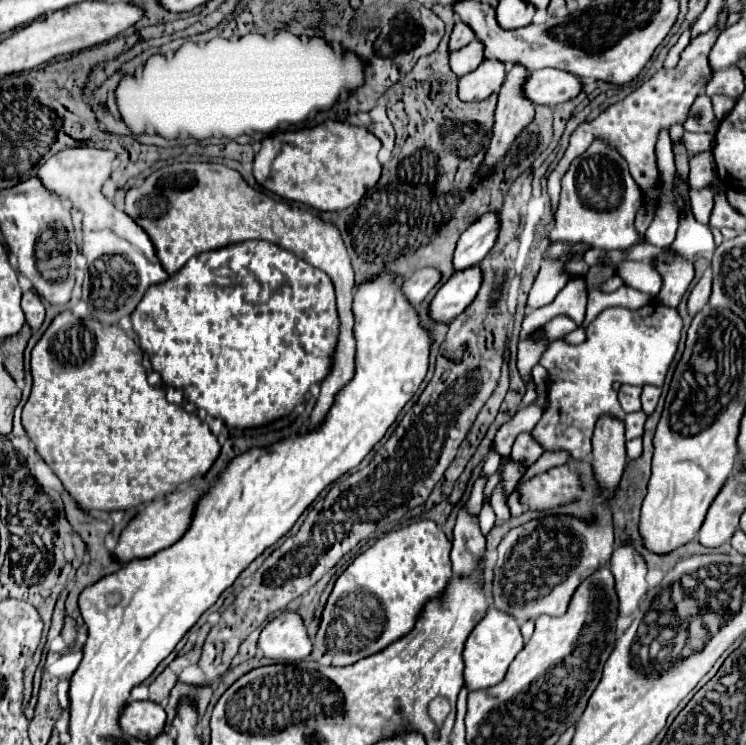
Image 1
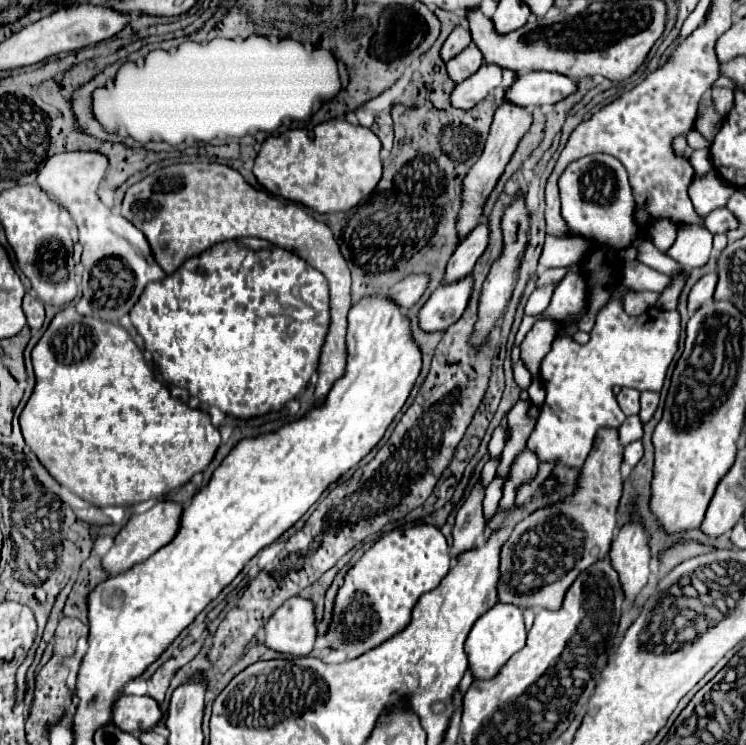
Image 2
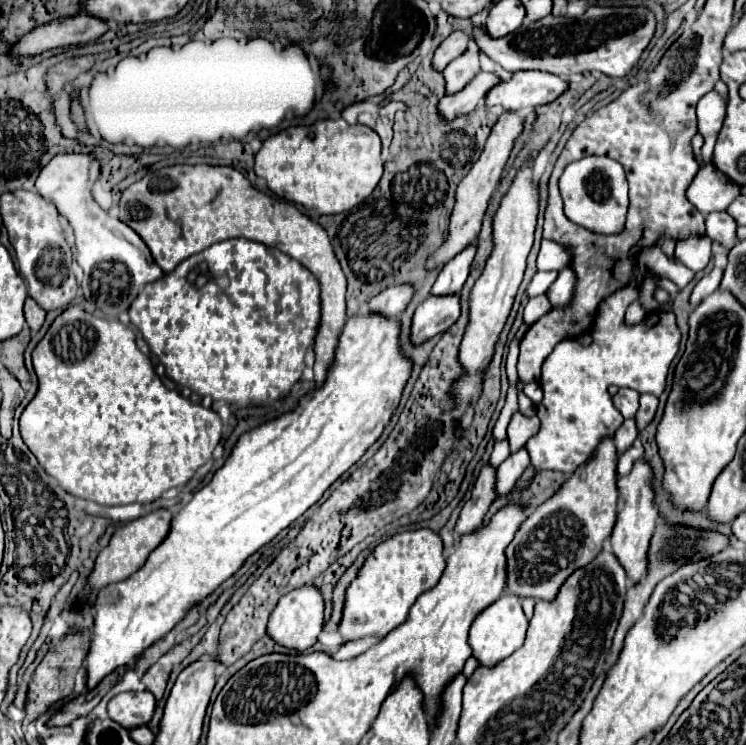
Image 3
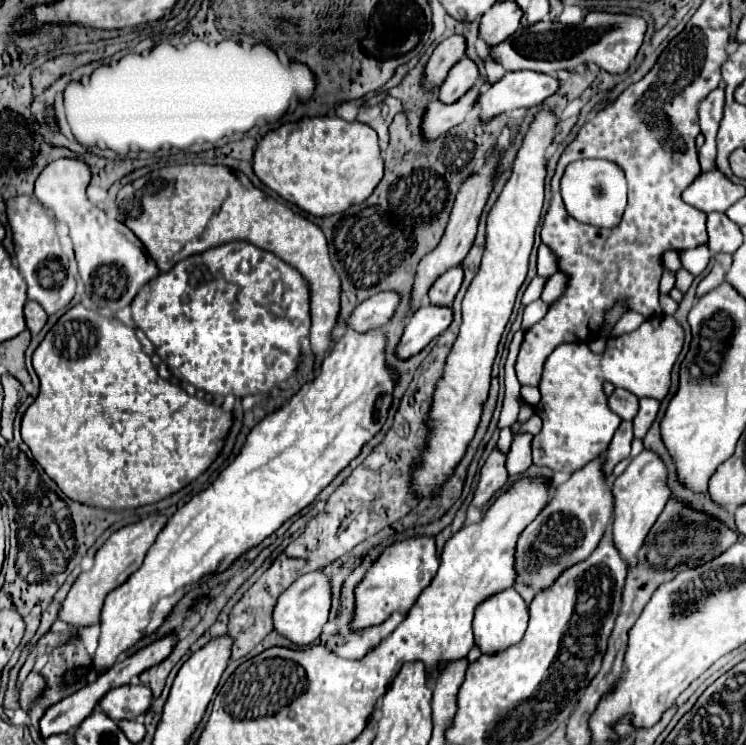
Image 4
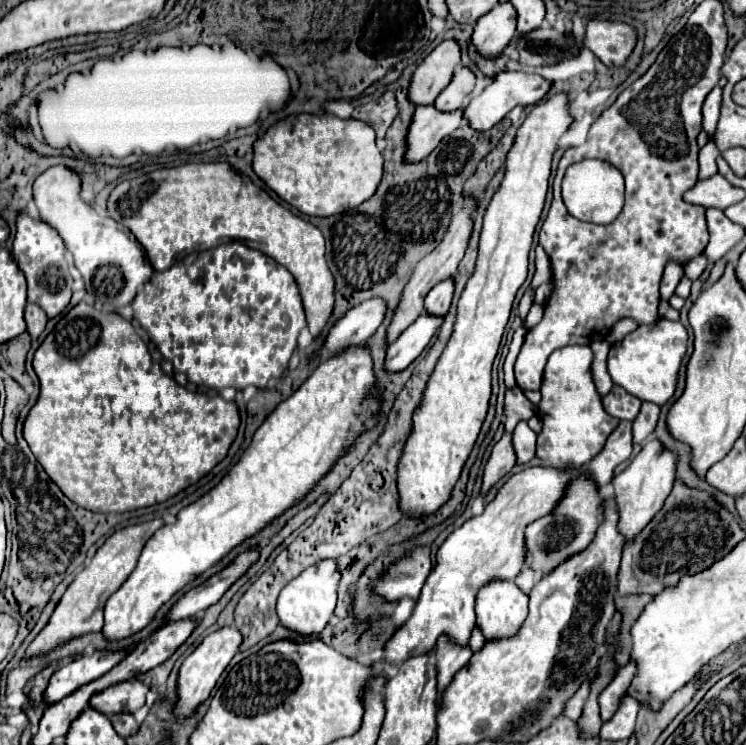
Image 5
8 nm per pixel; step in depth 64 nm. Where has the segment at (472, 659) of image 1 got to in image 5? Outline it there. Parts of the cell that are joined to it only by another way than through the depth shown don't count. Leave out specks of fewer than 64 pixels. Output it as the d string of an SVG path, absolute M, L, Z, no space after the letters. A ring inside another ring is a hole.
M492 580L476 596L476 622L486 640L512 636L528 616L528 596L510 580Z

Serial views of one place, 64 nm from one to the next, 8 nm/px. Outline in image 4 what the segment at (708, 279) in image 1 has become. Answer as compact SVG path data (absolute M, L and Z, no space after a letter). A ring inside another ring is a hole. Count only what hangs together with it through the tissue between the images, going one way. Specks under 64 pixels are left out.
M712 270L697 286L696 296L703 296L723 281L722 271Z

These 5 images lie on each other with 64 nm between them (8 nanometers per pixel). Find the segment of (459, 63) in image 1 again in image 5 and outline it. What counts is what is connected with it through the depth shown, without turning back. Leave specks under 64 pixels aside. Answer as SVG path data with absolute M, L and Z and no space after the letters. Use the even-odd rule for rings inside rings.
M462 66L456 68L456 76L452 78L452 82L440 92L440 96L436 98L434 106L440 112L456 112L460 110L466 100L468 94L474 90L474 74Z

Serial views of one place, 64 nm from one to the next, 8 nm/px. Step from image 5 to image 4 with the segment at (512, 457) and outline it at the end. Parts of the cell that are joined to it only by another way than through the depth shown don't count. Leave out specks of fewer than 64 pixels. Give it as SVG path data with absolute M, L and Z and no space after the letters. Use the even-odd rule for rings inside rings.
M498 448L492 450L492 454L488 456L486 464L482 466L482 474L480 474L480 482L478 488L474 492L474 504L484 508L486 502L492 498L492 494L496 490L500 490L506 480L508 480L508 470L506 470L506 454Z

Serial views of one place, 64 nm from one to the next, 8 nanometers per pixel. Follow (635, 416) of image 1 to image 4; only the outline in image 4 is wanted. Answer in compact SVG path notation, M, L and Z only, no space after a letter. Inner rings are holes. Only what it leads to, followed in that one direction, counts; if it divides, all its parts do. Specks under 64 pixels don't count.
M622 422L622 424L618 426L618 430L616 430L616 434L614 434L610 446L608 446L608 450L606 450L606 454L604 454L606 458L604 458L604 464L602 464L602 472L604 472L606 478L612 474L612 468L614 468L620 460L628 458L632 438L634 438L634 436L632 436L632 422Z

